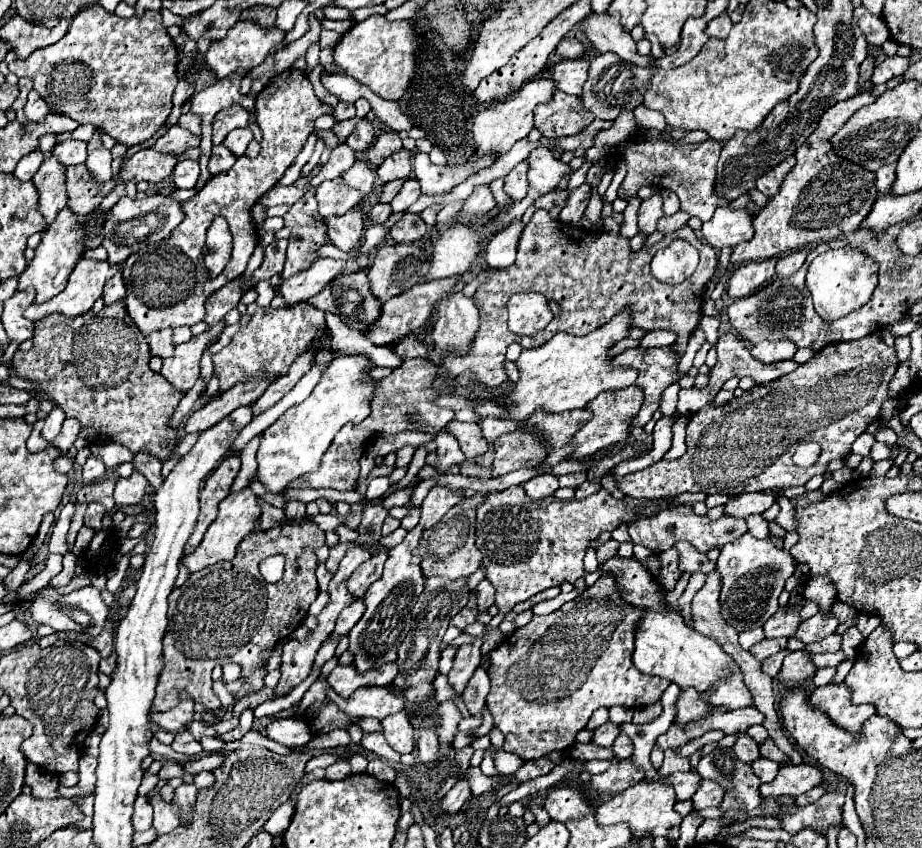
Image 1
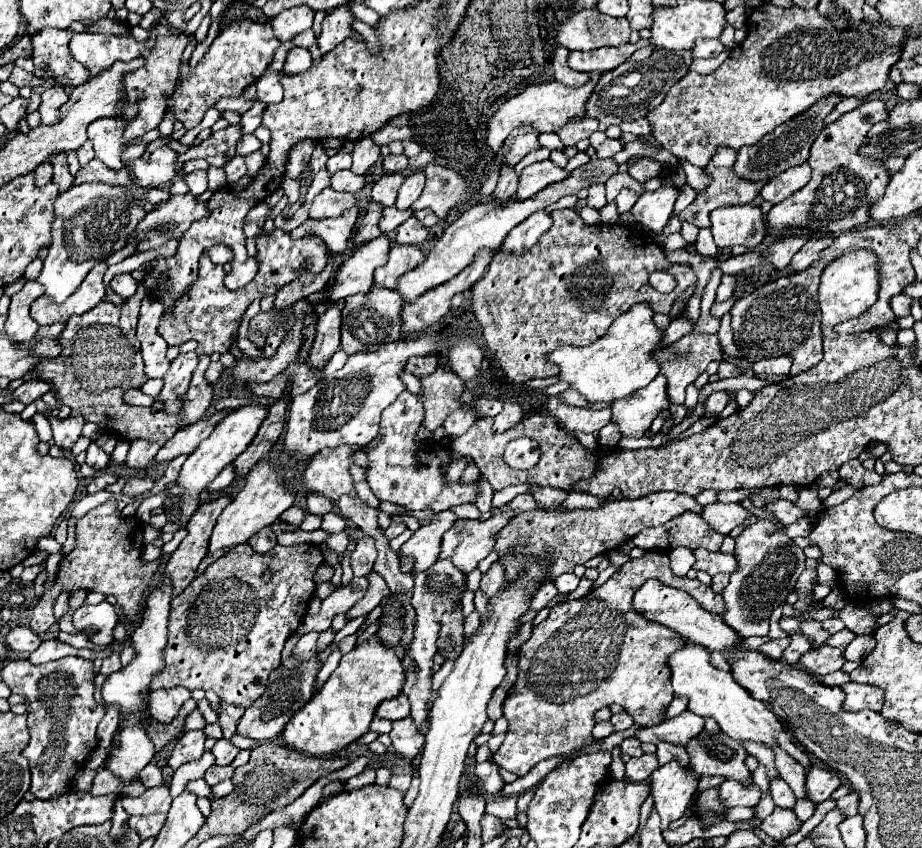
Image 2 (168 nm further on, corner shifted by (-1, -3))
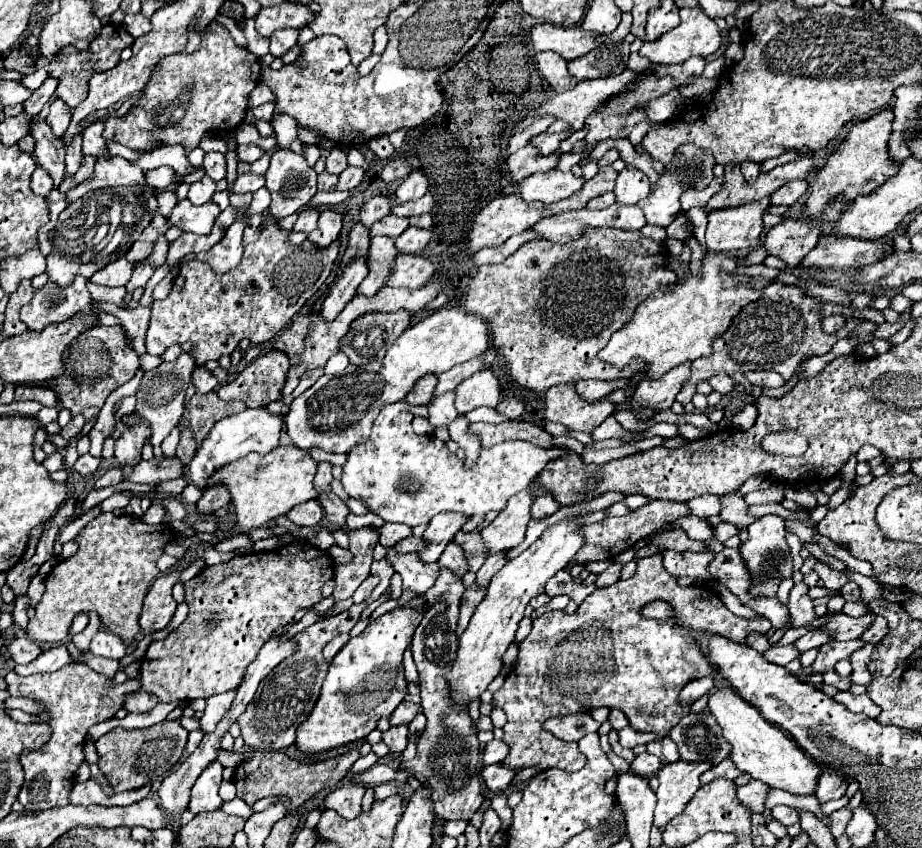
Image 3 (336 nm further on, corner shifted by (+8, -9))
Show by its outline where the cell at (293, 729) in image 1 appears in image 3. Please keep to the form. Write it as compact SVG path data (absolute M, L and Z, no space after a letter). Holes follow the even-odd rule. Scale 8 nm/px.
M431 603L417 609L405 605L381 615L371 621L361 635L349 639L349 643L335 655L315 709L297 731L295 745L303 753L319 753L365 739L377 727L381 717L389 717L395 711L405 699L409 685L403 669L403 653L411 645L413 631L429 607Z

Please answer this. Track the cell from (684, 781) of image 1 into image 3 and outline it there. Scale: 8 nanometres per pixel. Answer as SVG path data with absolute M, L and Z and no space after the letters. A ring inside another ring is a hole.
M727 757L727 759L721 761L719 765L715 765L711 771L705 771L705 773L701 775L701 785L707 785L707 783L711 783L711 781L717 779L717 777L735 779L735 777L739 777L739 775L741 775L741 771L735 767L735 763L731 761L731 757Z

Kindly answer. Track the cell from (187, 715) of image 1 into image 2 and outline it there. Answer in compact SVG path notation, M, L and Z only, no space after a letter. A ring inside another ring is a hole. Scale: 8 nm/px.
M172 687L172 689L158 689L150 693L150 715L152 719L160 723L170 723L178 717L180 707L186 699L190 699L190 691L184 687Z

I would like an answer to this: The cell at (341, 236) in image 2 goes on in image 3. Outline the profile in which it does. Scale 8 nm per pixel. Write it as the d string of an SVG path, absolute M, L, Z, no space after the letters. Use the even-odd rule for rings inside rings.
M323 209L319 213L319 223L317 229L309 233L309 241L313 241L319 247L327 247L329 243L333 243L341 231L341 215L331 211L331 209Z

